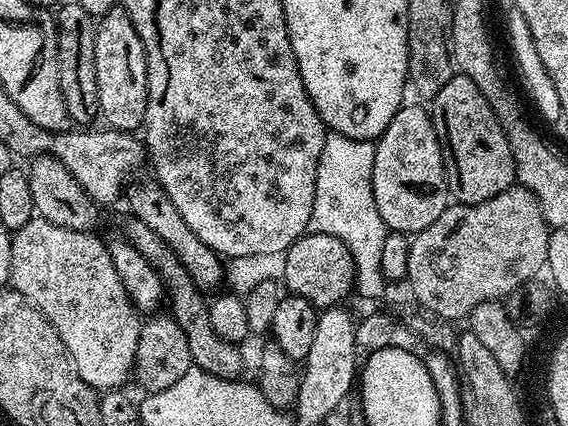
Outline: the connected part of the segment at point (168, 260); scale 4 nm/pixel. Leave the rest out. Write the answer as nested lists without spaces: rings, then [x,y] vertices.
[[[131,218],[128,223],[125,231],[126,240],[133,244],[133,248],[137,248],[137,252],[141,252],[141,256],[145,256],[145,260],[149,260],[149,264],[159,274],[169,306],[171,302],[169,313],[181,328],[181,332],[185,332],[185,340],[189,340],[189,356],[192,363],[218,378],[238,379],[242,375],[239,373],[243,370],[243,358],[239,355],[240,347],[234,342],[225,341],[221,336],[217,336],[217,332],[213,332],[213,324],[209,324],[208,299],[206,297],[203,299],[204,293],[189,276],[173,248],[169,248],[169,244],[165,244],[165,240],[161,240],[161,236],[157,236],[157,232],[149,228],[149,224],[136,218]]]

